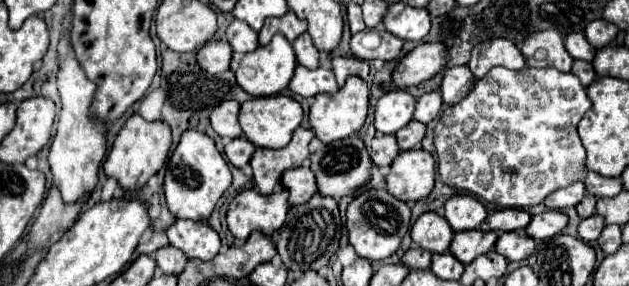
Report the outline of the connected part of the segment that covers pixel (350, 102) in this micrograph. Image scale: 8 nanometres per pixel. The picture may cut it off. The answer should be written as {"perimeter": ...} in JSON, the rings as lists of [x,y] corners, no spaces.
{"perimeter":[[[351,77],[335,95],[327,95],[327,93],[315,95],[309,121],[311,121],[311,129],[315,131],[315,137],[321,139],[323,143],[331,143],[357,133],[365,123],[367,111],[369,111],[369,87],[363,79]]]}

